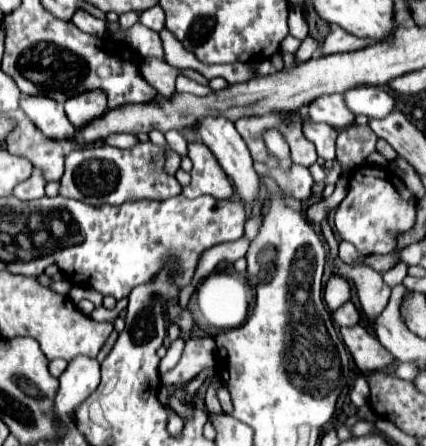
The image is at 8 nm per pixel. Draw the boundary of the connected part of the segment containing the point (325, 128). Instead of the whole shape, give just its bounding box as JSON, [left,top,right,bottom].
[302,114,336,162]

